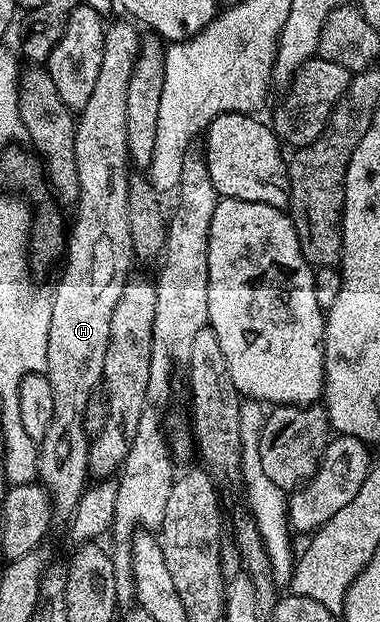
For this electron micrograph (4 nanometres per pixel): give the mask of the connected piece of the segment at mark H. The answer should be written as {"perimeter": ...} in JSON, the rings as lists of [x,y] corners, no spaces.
{"perimeter":[[[130,20],[115,21],[108,24],[105,28],[105,47],[101,55],[101,75],[97,75],[97,84],[93,87],[93,95],[89,95],[89,103],[85,103],[83,109],[78,110],[77,120],[75,122],[75,158],[77,159],[77,179],[79,180],[79,199],[77,208],[79,211],[75,215],[75,226],[70,226],[69,236],[65,241],[65,262],[67,266],[63,269],[63,274],[59,277],[59,282],[55,285],[55,293],[51,297],[51,318],[49,319],[49,347],[47,348],[47,368],[45,376],[49,379],[49,387],[53,387],[53,420],[49,423],[49,432],[45,439],[38,444],[39,446],[39,475],[38,480],[44,489],[51,494],[51,512],[56,522],[70,522],[75,516],[75,509],[79,505],[79,500],[84,489],[89,484],[89,451],[91,443],[85,431],[85,407],[89,404],[89,399],[100,388],[103,379],[103,368],[105,367],[105,347],[109,347],[109,323],[113,320],[113,311],[117,308],[117,301],[125,291],[127,282],[132,276],[131,264],[136,264],[137,258],[133,251],[133,235],[129,227],[129,158],[127,155],[127,136],[125,135],[125,95],[129,95],[129,75],[133,75],[133,67],[137,63],[139,54],[139,43],[141,33]]]}

